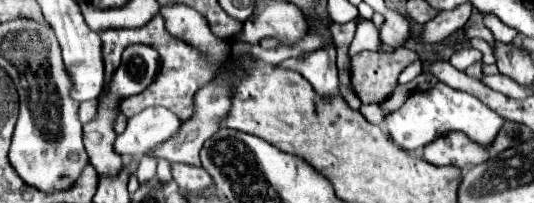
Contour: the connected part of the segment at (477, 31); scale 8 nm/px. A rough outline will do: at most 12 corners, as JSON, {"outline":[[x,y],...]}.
{"outline":[[483,24],[468,27],[466,36],[481,38],[494,48],[494,37]]}

